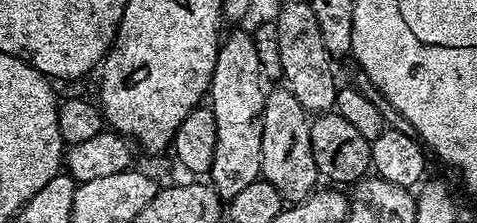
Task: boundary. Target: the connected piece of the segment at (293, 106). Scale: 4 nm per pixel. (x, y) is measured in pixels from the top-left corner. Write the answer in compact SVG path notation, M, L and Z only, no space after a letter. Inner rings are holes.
M271 89L266 95L266 108L261 119L262 178L272 183L287 203L303 202L308 195L314 193L320 182L318 169L312 160L311 119L307 111L303 110L300 100L296 100L290 90Z

